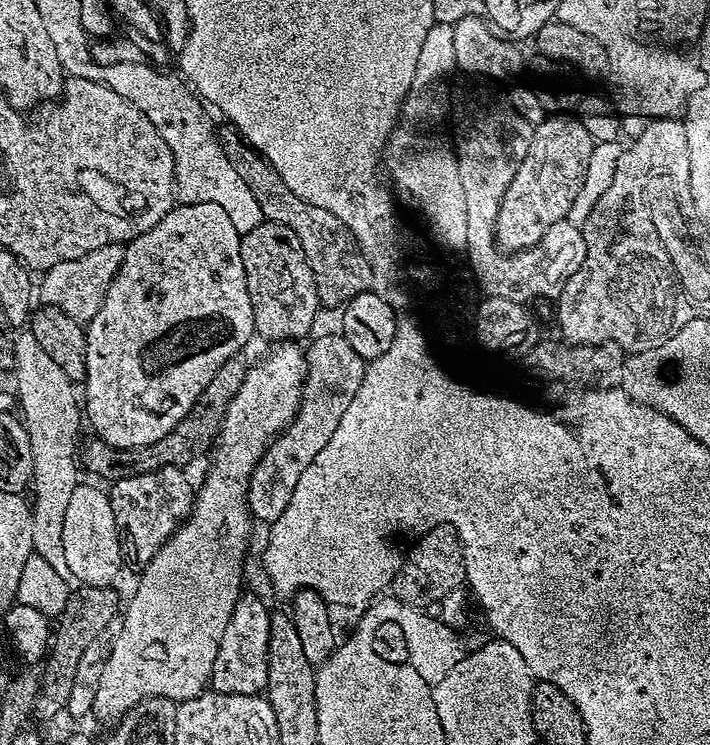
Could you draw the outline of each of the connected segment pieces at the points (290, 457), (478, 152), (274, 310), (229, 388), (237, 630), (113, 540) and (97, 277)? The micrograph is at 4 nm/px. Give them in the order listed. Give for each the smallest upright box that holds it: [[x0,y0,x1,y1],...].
[[248,334,366,521],[450,88,587,305],[240,220,322,342],[82,355,250,482],[210,594,270,696],[62,483,122,588],[38,244,124,322]]

